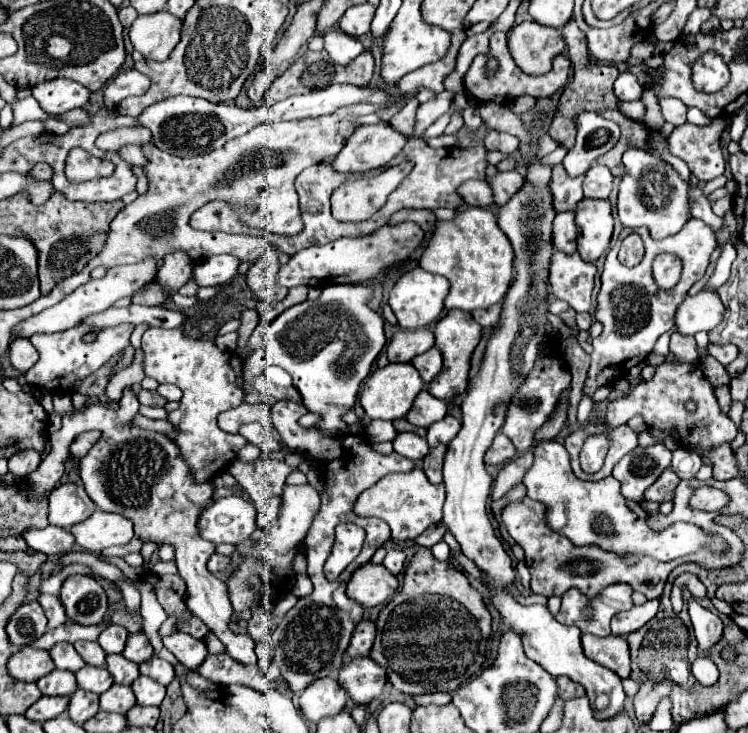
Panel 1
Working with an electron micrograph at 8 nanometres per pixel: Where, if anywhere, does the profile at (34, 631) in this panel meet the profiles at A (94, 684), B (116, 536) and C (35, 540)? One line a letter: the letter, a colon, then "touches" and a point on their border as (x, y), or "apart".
A: apart
B: apart
C: apart

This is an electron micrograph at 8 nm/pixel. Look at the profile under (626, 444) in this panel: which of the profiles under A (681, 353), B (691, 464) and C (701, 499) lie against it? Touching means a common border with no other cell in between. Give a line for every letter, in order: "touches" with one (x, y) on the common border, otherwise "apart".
A: apart
B: apart
C: apart

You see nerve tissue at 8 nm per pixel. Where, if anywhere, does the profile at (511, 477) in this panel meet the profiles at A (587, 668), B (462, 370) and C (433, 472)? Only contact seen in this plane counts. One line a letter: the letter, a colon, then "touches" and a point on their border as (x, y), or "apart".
A: touches (491, 487)
B: apart
C: apart

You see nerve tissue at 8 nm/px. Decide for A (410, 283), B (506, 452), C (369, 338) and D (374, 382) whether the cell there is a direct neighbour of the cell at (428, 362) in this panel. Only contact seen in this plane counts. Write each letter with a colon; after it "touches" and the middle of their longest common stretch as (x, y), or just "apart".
A: apart
B: apart
C: apart
D: touches (418, 373)

